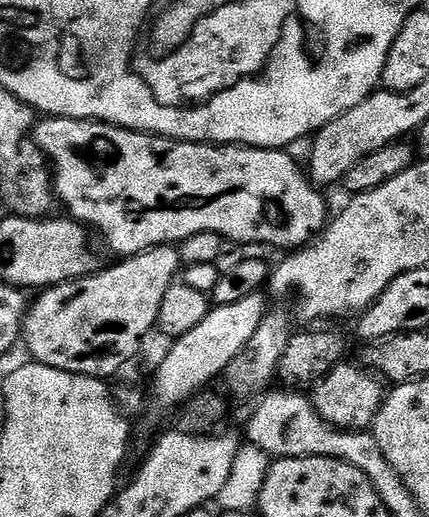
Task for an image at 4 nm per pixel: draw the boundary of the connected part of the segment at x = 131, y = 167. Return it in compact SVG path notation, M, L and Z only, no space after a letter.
M44 117L35 124L34 143L48 154L50 174L54 184L54 195L64 202L64 207L71 218L83 223L85 227L96 231L104 238L104 243L116 254L116 257L141 255L151 247L178 245L186 237L194 237L194 233L218 233L225 240L241 245L248 243L265 243L268 247L288 247L299 249L307 247L329 222L328 203L320 196L321 188L288 156L289 152L274 147L241 147L239 145L217 145L214 143L181 143L174 139L165 139L162 135L150 135L146 131L131 131L125 127L116 127L112 123L101 123L99 119L61 119Z

